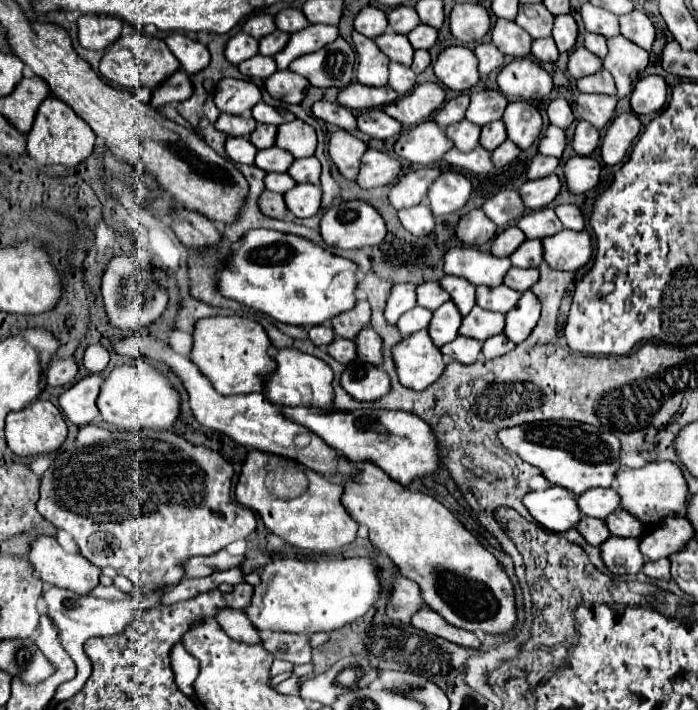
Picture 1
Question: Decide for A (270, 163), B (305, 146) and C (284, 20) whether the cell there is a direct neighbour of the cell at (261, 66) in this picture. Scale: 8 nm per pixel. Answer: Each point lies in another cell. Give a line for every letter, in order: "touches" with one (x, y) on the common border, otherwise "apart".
A: apart
B: apart
C: apart

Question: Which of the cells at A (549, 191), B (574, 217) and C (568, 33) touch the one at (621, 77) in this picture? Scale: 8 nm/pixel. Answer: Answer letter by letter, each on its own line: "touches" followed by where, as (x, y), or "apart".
A: apart
B: apart
C: apart

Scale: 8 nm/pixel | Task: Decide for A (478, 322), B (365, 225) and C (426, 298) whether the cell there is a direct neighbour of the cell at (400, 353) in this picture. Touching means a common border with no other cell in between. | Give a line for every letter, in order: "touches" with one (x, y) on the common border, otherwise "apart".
A: apart
B: apart
C: apart

